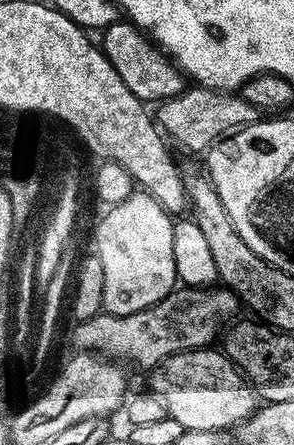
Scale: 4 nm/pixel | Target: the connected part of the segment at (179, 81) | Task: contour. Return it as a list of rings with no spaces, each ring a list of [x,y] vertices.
[[[117,18],[109,28],[103,29],[102,47],[110,66],[118,70],[122,82],[134,94],[145,102],[159,102],[174,98],[186,87],[186,77],[181,72],[176,61],[169,58],[167,54],[149,37],[145,36],[135,24],[124,18]]]

